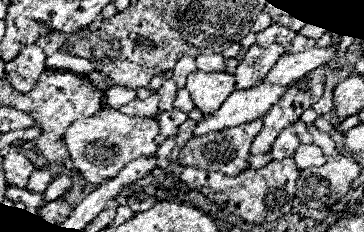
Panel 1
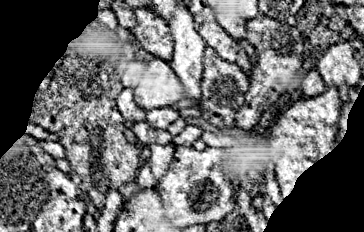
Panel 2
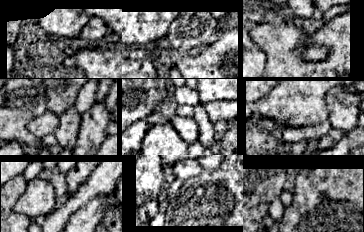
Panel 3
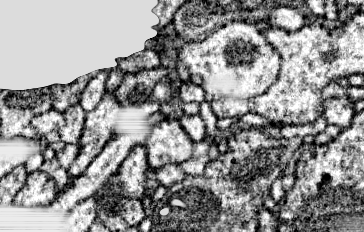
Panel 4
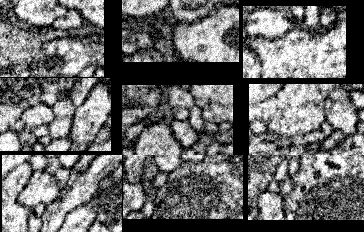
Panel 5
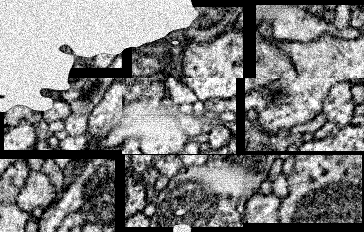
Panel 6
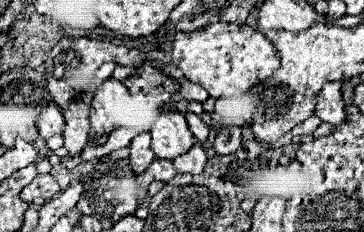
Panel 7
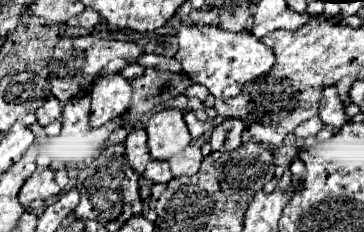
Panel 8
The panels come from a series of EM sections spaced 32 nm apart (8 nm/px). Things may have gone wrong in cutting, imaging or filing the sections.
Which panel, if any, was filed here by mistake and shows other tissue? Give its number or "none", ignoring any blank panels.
none

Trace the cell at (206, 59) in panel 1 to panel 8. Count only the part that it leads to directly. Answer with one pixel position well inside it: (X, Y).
(159, 172)

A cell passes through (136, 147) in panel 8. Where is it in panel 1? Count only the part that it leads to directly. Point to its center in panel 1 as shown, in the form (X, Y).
(257, 63)

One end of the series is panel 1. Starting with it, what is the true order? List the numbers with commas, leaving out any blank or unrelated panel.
1, 2, 3, 4, 5, 6, 7, 8

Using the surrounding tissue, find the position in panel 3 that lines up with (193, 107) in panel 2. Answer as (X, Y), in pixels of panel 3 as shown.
(161, 110)

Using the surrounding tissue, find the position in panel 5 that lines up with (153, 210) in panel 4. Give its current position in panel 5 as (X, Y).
(154, 197)

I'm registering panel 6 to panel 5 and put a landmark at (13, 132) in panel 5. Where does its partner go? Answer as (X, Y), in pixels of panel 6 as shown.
(29, 126)

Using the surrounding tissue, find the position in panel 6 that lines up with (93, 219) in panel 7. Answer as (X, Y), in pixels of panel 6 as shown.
(94, 226)

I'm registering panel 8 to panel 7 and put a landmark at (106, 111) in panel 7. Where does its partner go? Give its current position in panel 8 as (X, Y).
(105, 110)

